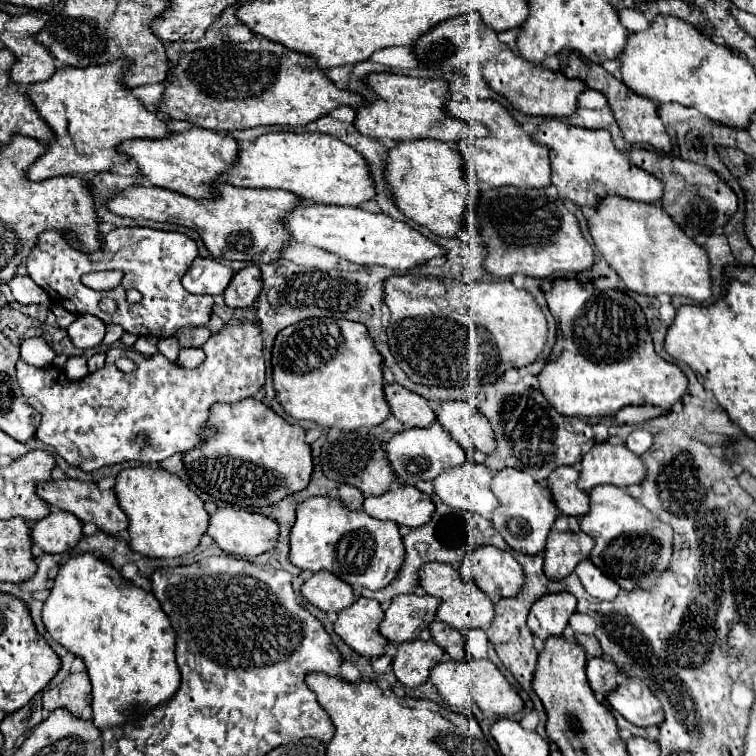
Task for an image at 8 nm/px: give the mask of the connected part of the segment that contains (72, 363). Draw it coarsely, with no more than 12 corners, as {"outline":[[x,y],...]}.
{"outline":[[70,357],[64,373],[72,381],[88,375],[86,357]]}

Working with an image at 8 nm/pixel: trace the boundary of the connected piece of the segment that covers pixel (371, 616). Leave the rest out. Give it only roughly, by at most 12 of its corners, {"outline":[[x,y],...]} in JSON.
{"outline":[[358,597],[338,613],[334,631],[358,655],[376,659],[388,643],[384,611]]}

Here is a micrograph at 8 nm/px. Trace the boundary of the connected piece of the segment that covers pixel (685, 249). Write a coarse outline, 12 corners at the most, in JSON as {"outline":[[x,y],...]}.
{"outline":[[604,195],[594,245],[626,289],[712,297],[706,251],[656,203]]}

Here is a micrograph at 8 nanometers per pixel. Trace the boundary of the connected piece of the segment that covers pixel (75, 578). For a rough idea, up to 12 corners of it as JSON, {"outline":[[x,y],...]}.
{"outline":[[92,553],[58,567],[42,621],[80,657],[98,729],[180,687],[150,591]]}

